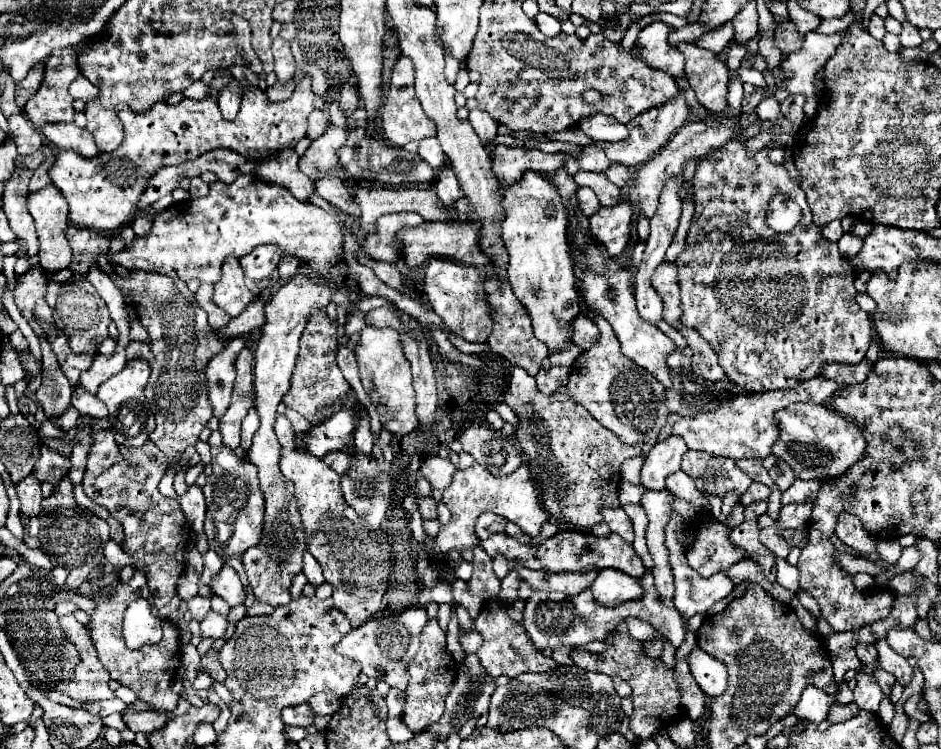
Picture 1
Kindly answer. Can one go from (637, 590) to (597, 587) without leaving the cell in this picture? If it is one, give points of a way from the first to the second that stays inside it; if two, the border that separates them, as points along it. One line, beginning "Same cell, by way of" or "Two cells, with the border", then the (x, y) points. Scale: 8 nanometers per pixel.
Same cell, by way of (617, 588)

